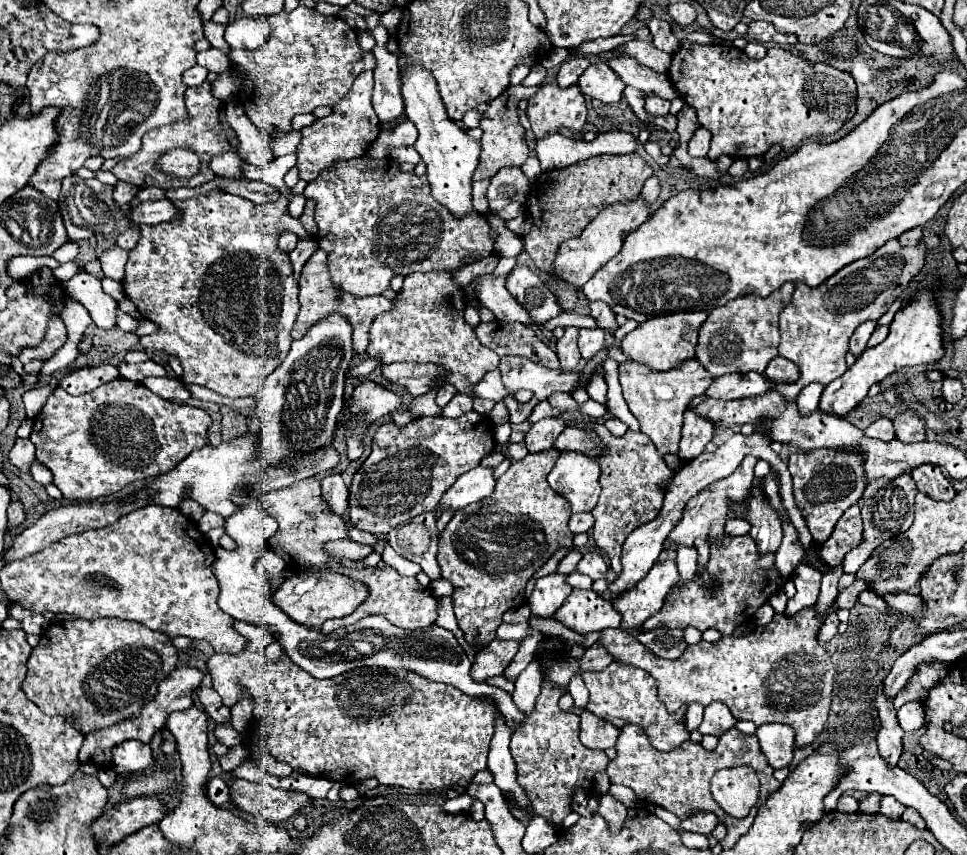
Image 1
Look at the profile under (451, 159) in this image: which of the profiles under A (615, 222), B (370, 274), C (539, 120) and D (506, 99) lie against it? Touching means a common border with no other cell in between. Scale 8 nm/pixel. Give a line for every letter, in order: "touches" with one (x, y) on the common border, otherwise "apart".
A: apart
B: touches (443, 204)
C: apart
D: touches (478, 160)

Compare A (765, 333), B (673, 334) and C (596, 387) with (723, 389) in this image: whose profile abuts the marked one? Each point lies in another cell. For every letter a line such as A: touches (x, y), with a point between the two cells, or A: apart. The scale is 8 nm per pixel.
A: touches (739, 374)
B: apart
C: apart

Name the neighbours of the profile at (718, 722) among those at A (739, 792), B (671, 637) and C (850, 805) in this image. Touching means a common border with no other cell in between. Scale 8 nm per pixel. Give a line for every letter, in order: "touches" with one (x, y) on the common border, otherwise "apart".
A: apart
B: apart
C: apart

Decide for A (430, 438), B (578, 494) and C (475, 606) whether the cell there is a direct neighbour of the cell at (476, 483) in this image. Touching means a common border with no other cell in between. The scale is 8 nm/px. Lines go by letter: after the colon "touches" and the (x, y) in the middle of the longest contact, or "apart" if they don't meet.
A: touches (455, 481)
B: apart
C: touches (479, 500)

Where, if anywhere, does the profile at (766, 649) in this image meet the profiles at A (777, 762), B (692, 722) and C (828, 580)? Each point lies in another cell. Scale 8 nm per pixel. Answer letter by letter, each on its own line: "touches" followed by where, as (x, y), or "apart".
A: touches (785, 724)
B: touches (696, 703)
C: touches (817, 613)

